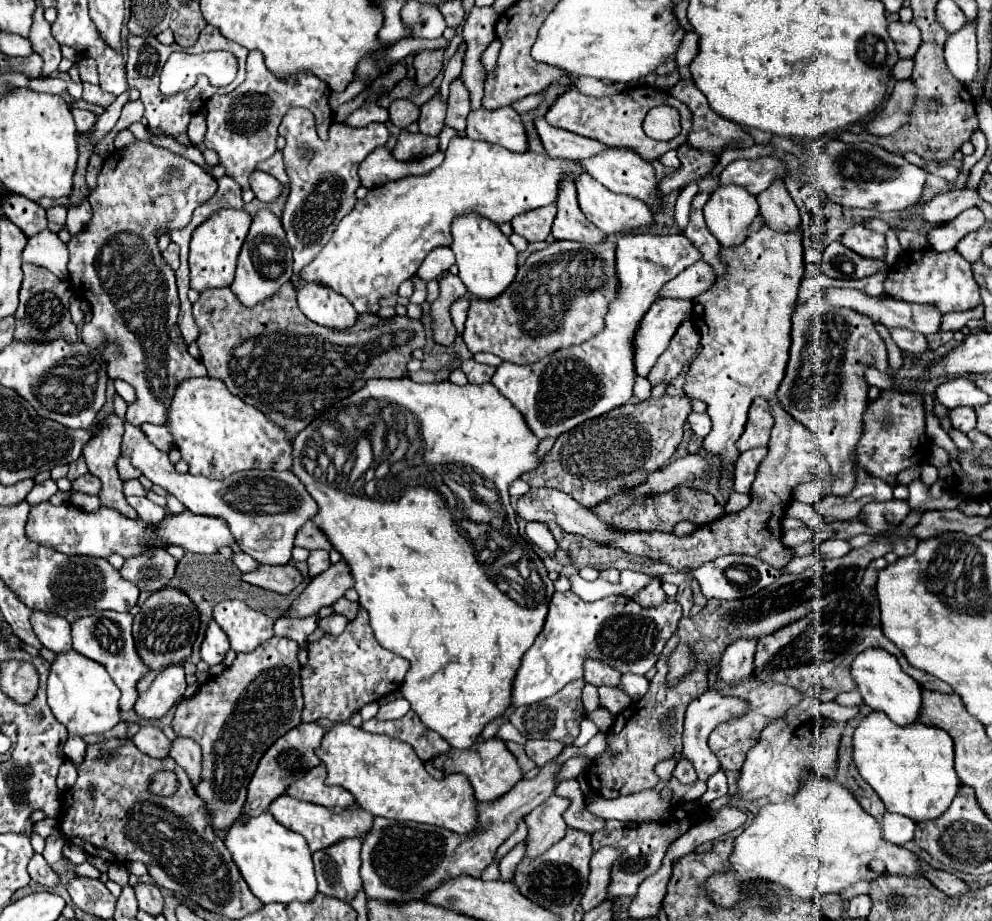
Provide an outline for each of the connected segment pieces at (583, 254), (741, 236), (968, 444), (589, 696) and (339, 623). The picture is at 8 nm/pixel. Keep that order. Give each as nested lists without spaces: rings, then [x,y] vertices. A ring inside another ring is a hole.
[[[554,240],[544,250],[528,256],[528,260],[518,268],[514,282],[504,290],[504,294],[492,300],[470,300],[468,318],[464,324],[464,342],[472,354],[492,352],[502,360],[514,364],[532,364],[540,358],[554,354],[556,350],[570,348],[586,342],[600,330],[604,330],[604,318],[608,314],[610,302],[618,294],[618,274],[616,274],[616,246],[610,242],[570,242]]]
[[[718,186],[704,206],[706,226],[724,248],[740,246],[748,238],[756,216],[756,196],[748,194],[742,186]]]
[[[952,430],[952,432],[950,432],[950,438],[954,440],[954,444],[956,444],[960,450],[972,450],[972,448],[974,448],[972,440],[970,440],[966,434],[958,432],[958,430]]]
[[[590,684],[584,686],[584,692],[582,692],[582,704],[584,704],[584,712],[586,712],[586,714],[590,714],[590,712],[594,712],[596,708],[600,708],[596,688],[592,688]]]
[[[330,614],[330,616],[326,616],[326,618],[322,618],[322,620],[318,622],[318,628],[320,628],[322,632],[330,632],[330,634],[338,636],[338,634],[346,628],[346,624],[348,624],[348,620],[346,620],[344,616],[340,616],[340,614]]]

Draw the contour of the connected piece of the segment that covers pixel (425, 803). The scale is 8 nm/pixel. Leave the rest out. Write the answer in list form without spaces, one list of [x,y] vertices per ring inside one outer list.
[[[338,722],[324,734],[322,744],[314,752],[326,766],[328,786],[346,788],[374,816],[438,824],[460,834],[476,826],[474,794],[468,778],[464,774],[450,774],[442,780],[432,778],[414,748],[396,738],[384,738],[382,734],[364,732],[350,722]]]

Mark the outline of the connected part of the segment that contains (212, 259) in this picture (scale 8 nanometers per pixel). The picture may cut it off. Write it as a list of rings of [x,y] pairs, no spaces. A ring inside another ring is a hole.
[[[244,208],[242,210],[220,210],[194,230],[192,240],[190,240],[190,260],[188,260],[190,288],[204,292],[208,288],[222,288],[222,286],[232,284],[236,260],[244,244],[244,238],[250,230],[250,224],[252,224],[252,216]]]

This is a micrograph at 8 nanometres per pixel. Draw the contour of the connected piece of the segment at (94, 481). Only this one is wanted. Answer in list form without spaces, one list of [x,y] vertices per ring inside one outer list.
[[[84,474],[84,476],[80,476],[78,480],[74,480],[72,482],[72,488],[76,490],[76,492],[86,492],[86,494],[100,494],[100,480],[98,478],[92,478],[92,474]]]

